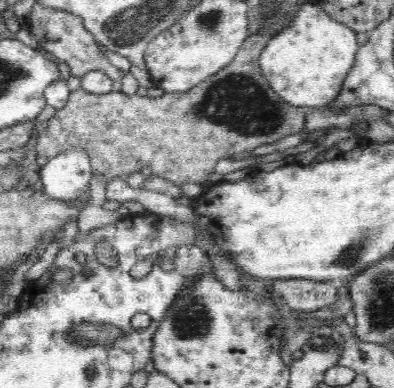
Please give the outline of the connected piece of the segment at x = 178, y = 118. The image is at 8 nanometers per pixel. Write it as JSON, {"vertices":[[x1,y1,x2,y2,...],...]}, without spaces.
{"vertices":[[260,33,249,34,233,63,186,92,164,93,150,98,137,94,128,96,122,91,99,95,82,88,72,91,68,102,55,112,46,128,38,134,35,150,39,156,50,159,64,150,81,148,90,157,93,172,102,174,106,180,121,178,127,181,134,171,140,172,144,166,150,166,152,175,174,184,202,184,210,173,215,172,214,166,220,158,248,155,258,146,272,144,304,129,304,120,311,107,294,107,274,93,267,80,251,79,252,73,260,68,260,54,270,39,270,36]]}

